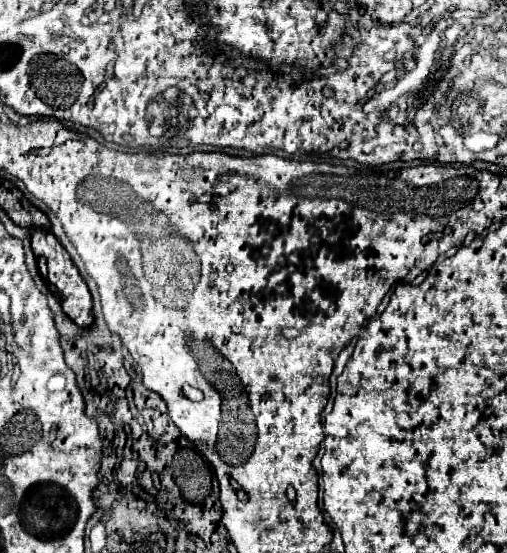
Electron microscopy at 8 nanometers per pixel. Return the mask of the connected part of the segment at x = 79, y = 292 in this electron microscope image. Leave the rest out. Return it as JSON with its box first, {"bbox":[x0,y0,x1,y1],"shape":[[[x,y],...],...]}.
{"bbox":[32,229,94,327],"shape":[[[32,229],[32,249],[36,257],[44,257],[48,265],[48,283],[56,289],[58,299],[62,301],[64,313],[78,325],[78,327],[92,327],[94,315],[92,315],[92,295],[88,291],[86,281],[80,277],[76,265],[72,263],[68,251],[60,245],[60,241],[50,231],[36,231]]]}

